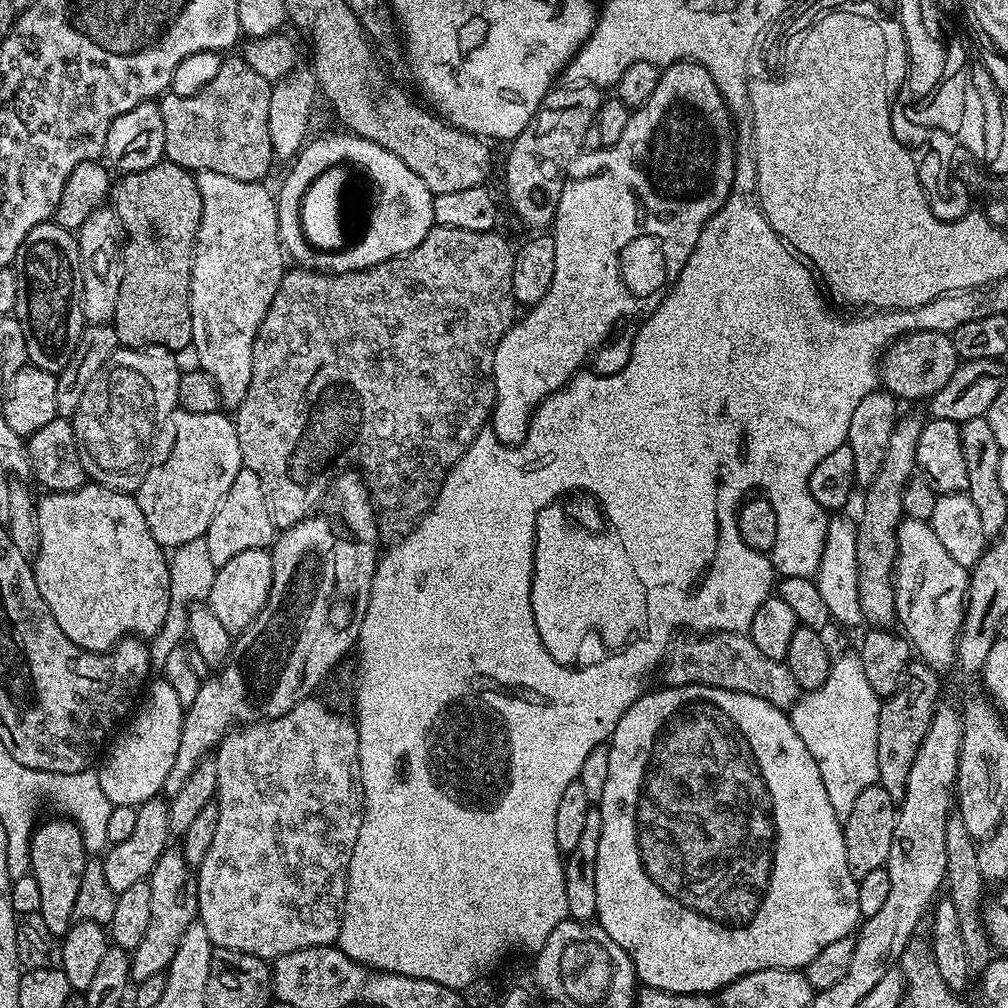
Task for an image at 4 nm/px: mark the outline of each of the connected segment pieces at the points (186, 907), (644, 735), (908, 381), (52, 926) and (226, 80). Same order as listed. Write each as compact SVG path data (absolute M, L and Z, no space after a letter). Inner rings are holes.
M169 846L158 858L152 875L147 882L150 886L150 927L142 937L142 942L131 949L130 974L133 981L139 982L146 978L154 978L159 972L167 973L170 962L178 954L178 942L182 942L182 934L190 930L190 926L197 923L199 910L198 893L196 892L197 881L188 880L190 865L180 851L179 847Z
M687 684L677 688L664 686L661 689L661 692L645 691L644 695L634 701L622 714L622 718L616 723L616 729L612 731L610 737L608 750L610 778L606 778L606 790L602 790L602 798L598 805L602 818L602 838L598 838L598 862L596 863L596 885L598 886L596 920L600 927L606 930L606 934L610 934L610 938L614 938L614 942L618 942L618 946L622 946L622 950L626 950L626 954L632 959L637 981L646 988L657 988L663 992L695 996L706 992L717 992L719 988L725 988L730 982L758 970L766 970L767 968L798 968L803 970L809 961L824 949L824 945L838 942L840 936L851 936L858 928L856 880L848 871L842 821L834 814L834 806L830 806L830 798L826 795L826 786L822 786L820 771L814 758L806 750L806 742L802 742L802 738L798 738L798 730L794 730L791 715L785 709L770 706L770 702L766 702L754 694L742 694L734 690L722 690L701 684Z
M910 332L906 336L899 336L888 347L878 365L878 376L883 387L901 401L924 402L946 386L946 382L953 377L957 365L958 357L949 333Z
M71 818L48 820L33 831L30 842L30 875L38 882L42 897L39 913L46 921L50 934L61 938L74 923L74 902L78 898L78 886L82 886L82 870L90 858L84 849L84 833Z
M242 56L230 57L221 61L217 77L197 95L168 92L159 99L165 127L164 155L172 164L191 172L212 172L259 183L275 159L269 132L272 84Z

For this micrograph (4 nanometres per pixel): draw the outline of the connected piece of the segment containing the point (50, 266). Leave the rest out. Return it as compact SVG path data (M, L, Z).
M54 222L34 226L18 250L14 267L18 274L18 302L14 315L26 334L28 363L58 374L66 362L74 358L74 350L86 327L77 237Z

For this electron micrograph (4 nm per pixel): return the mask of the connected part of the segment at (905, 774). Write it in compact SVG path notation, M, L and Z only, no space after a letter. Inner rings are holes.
M912 662L900 681L900 689L893 696L887 697L880 705L878 714L878 781L880 787L899 802L906 790L906 778L910 778L910 768L914 766L914 756L926 730L936 713L936 705L941 703L941 677L926 663Z

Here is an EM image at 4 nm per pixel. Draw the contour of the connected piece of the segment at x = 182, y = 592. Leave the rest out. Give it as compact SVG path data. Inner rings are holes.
M201 538L175 548L170 556L168 569L170 570L170 610L166 614L166 622L162 622L162 630L158 630L158 634L147 641L150 662L156 670L163 670L170 653L185 643L188 636L188 610L207 601L210 586L214 586L217 568L210 558L206 542Z

